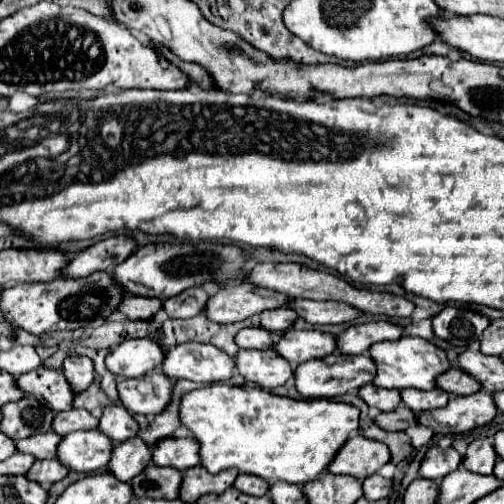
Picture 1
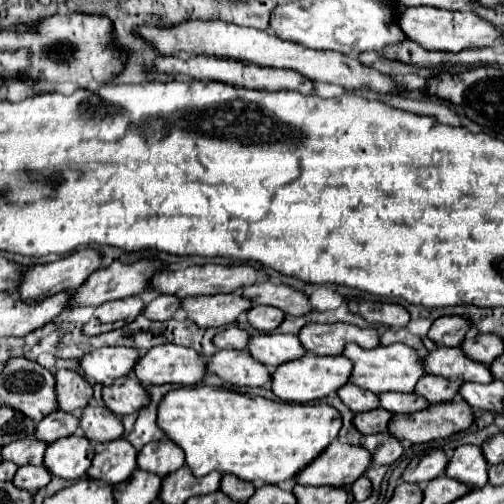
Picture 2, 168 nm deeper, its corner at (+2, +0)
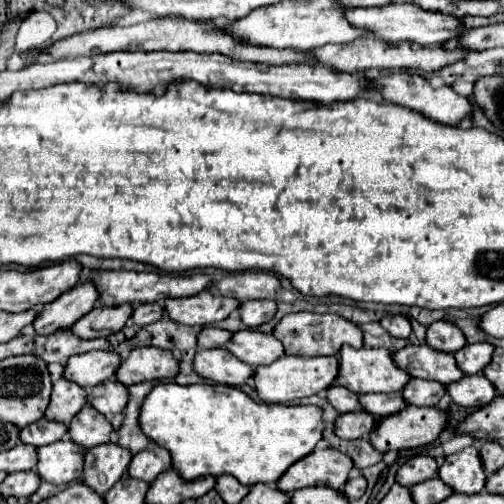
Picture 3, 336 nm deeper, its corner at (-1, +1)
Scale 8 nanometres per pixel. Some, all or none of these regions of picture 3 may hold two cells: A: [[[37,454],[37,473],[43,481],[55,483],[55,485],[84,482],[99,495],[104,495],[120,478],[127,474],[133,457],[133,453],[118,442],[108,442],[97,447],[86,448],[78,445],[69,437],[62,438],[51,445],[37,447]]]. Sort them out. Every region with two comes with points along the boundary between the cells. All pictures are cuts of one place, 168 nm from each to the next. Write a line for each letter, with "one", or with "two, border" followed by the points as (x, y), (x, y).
A: two, border (87, 448), (83, 456), (84, 464), (81, 481)

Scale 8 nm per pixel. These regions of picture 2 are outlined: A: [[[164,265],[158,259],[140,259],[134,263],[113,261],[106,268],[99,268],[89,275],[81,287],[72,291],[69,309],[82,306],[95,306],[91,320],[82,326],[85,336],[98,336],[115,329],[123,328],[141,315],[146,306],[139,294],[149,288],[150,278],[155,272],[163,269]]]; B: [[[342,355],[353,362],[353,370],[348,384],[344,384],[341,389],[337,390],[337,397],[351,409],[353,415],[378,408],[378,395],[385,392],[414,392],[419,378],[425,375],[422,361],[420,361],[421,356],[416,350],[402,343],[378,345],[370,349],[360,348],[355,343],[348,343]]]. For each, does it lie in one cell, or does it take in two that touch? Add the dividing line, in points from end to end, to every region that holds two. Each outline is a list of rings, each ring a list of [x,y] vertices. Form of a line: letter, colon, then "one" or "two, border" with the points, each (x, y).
A: two, border (138, 295), (129, 295), (121, 299), (105, 301), (95, 306)
B: two, border (348, 383), (352, 382), (362, 389), (377, 395)

